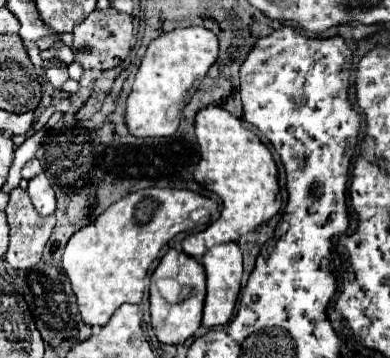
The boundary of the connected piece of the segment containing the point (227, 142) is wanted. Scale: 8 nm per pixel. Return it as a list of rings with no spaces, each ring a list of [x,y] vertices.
[[[204,107],[196,113],[194,133],[200,145],[200,161],[194,169],[194,179],[222,199],[222,215],[206,231],[188,235],[182,241],[182,251],[200,259],[206,249],[238,241],[244,233],[274,217],[282,205],[282,195],[272,153],[252,131],[242,127],[238,117],[222,107]]]

